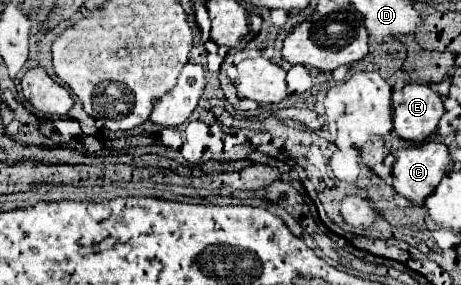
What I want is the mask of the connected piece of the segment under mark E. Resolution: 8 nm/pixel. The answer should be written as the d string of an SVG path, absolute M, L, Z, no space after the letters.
M405 84L393 92L393 130L399 138L423 142L445 114L443 100L427 84Z

